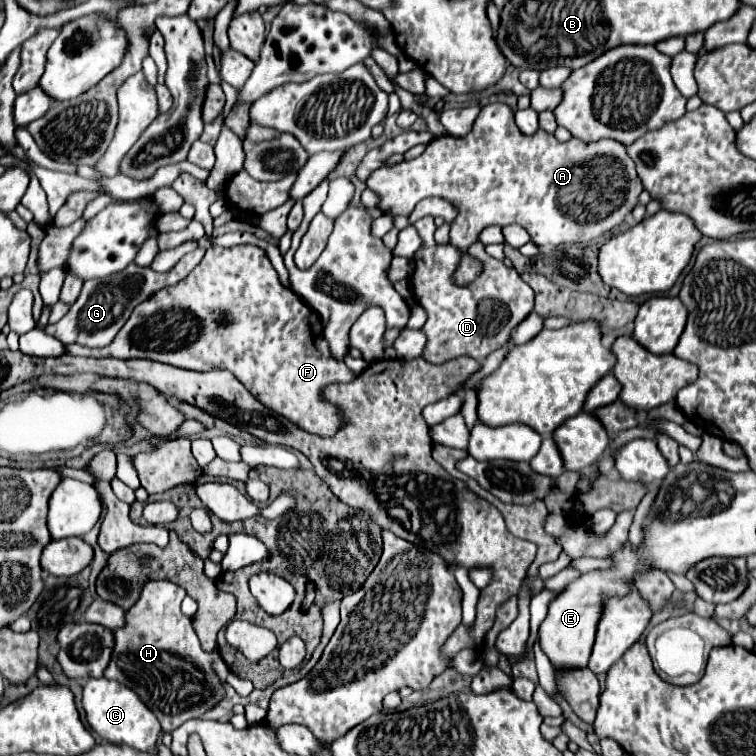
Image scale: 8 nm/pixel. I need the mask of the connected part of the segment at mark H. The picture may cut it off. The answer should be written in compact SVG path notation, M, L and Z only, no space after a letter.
M167 579L147 581L141 599L127 611L127 627L115 631L115 651L105 671L107 679L127 685L141 697L165 733L175 731L189 719L199 719L225 699L223 683L213 669L219 653L201 649L191 617L181 611L185 595L185 589Z

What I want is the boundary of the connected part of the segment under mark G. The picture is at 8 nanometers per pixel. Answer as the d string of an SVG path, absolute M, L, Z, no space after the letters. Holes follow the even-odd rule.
M198 247L195 251L183 256L171 271L167 271L163 275L155 273L151 267L139 267L133 263L131 267L127 267L127 271L123 271L123 275L111 275L111 279L105 279L103 283L95 283L95 281L83 283L81 295L71 305L69 313L55 325L47 325L45 333L57 337L65 345L79 343L83 347L107 347L115 339L119 329L125 325L125 321L129 319L135 305L149 299L155 291L175 285L181 279L185 279L189 275L189 271L199 265L204 254L205 249ZM187 257L193 257L193 259L187 261Z

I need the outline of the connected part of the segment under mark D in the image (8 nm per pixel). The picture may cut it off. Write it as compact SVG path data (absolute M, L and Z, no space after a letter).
M431 215L421 217L413 225L423 239L423 247L413 257L415 269L411 277L415 297L427 311L427 323L423 325L427 347L423 357L429 363L445 363L453 357L467 355L481 363L489 353L503 347L511 329L533 311L533 291L513 267L505 267L503 261L489 257L479 241L467 251L483 265L481 275L469 285L457 285L453 275L461 263L461 251L453 245L435 243L433 233L437 227Z

